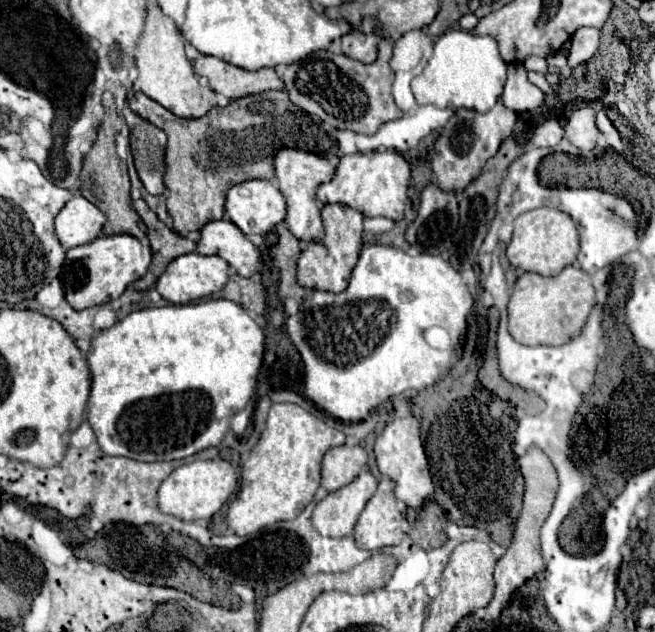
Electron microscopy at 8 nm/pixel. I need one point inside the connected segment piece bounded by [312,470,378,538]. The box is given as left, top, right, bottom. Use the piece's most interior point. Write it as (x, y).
(336, 515)

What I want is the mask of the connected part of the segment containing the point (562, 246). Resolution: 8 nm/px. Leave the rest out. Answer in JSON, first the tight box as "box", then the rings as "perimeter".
{"box":[506,208,580,276],"perimeter":[[[534,208],[514,220],[514,234],[506,248],[506,256],[514,268],[520,268],[524,272],[536,272],[542,276],[556,276],[564,266],[576,262],[578,250],[580,230],[576,220],[556,208]]]}

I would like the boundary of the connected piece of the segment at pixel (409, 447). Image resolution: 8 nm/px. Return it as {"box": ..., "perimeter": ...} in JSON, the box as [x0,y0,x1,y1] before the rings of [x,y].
{"box":[374,416,434,508],"perimeter":[[[414,416],[392,420],[376,438],[374,454],[376,454],[378,470],[382,472],[382,476],[392,478],[396,482],[396,488],[394,488],[396,498],[406,502],[406,506],[420,508],[428,500],[428,496],[434,492],[424,446],[420,440],[420,426],[418,426],[418,420]]]}

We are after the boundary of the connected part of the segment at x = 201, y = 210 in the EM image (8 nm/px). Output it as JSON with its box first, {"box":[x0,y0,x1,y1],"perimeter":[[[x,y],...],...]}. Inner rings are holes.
{"box":[130,90,336,236],"perimeter":[[[268,90],[264,94],[240,98],[236,102],[230,102],[226,108],[212,108],[206,116],[198,120],[178,118],[142,92],[136,92],[132,96],[130,108],[150,124],[164,130],[168,136],[164,174],[164,184],[168,188],[166,206],[174,220],[174,230],[182,236],[192,230],[200,230],[208,220],[212,222],[222,218],[226,192],[234,182],[244,182],[252,178],[272,180],[274,156],[278,150],[290,146],[324,158],[336,154],[336,142],[330,142],[330,136],[318,124],[314,124],[304,110],[296,108],[290,102],[286,90]],[[208,142],[240,142],[240,154],[230,154],[230,164],[234,162],[230,174],[212,172]]]}

